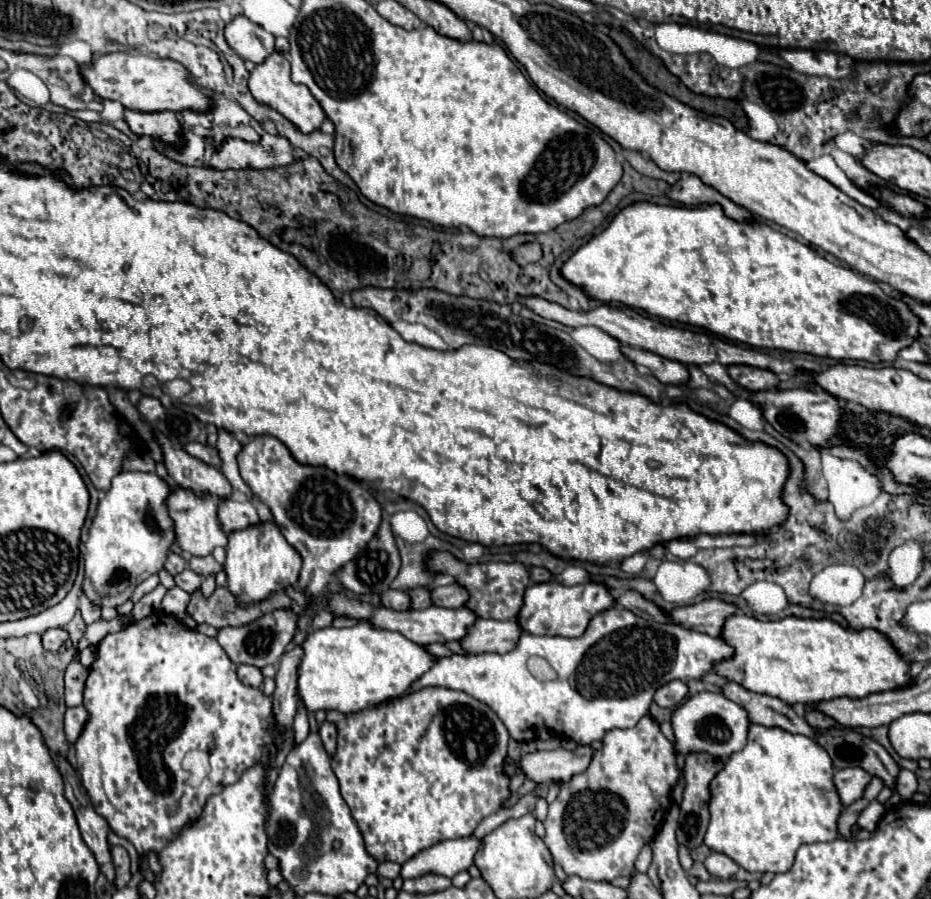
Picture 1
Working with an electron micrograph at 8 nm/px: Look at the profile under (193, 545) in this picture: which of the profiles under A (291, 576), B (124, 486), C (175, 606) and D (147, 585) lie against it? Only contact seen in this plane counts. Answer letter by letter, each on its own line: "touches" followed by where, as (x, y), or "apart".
A: touches (227, 540)
B: touches (169, 515)
C: apart
D: apart

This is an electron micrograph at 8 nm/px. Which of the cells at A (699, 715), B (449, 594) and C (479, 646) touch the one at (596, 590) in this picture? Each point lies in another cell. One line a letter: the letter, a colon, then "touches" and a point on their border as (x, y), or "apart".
A: apart
B: apart
C: touches (520, 625)

